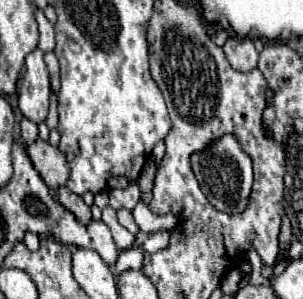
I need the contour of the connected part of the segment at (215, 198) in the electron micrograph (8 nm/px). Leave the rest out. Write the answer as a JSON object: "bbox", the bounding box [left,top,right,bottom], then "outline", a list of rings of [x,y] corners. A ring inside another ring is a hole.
{"bbox":[190,134,252,214],"outline":[[[224,134],[222,138],[210,142],[204,150],[194,152],[190,156],[190,164],[194,170],[194,176],[210,200],[210,204],[224,214],[242,214],[248,208],[250,192],[252,192],[252,160],[250,156],[242,150],[240,142],[232,134]]]}

